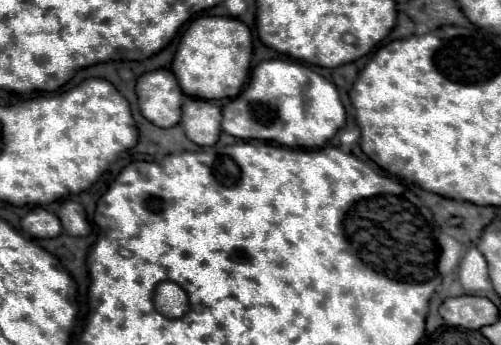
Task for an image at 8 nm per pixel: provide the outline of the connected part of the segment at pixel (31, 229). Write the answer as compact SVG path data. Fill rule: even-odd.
M42 207L32 209L22 221L20 227L26 235L34 237L34 239L44 239L44 237L58 237L62 233L62 225L58 221L58 217Z

